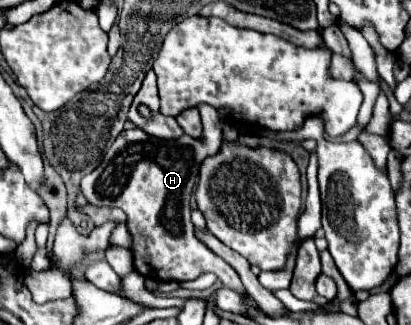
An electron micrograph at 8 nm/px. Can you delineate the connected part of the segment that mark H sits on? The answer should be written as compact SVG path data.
M210 105L198 109L204 121L206 143L192 137L158 139L142 129L126 129L108 149L102 165L80 181L80 191L86 203L94 207L120 207L126 215L126 227L132 235L134 271L156 281L192 281L202 273L214 273L224 287L246 293L238 273L214 255L194 233L190 221L190 197L194 193L200 165L206 157L218 153L222 145L222 119Z

